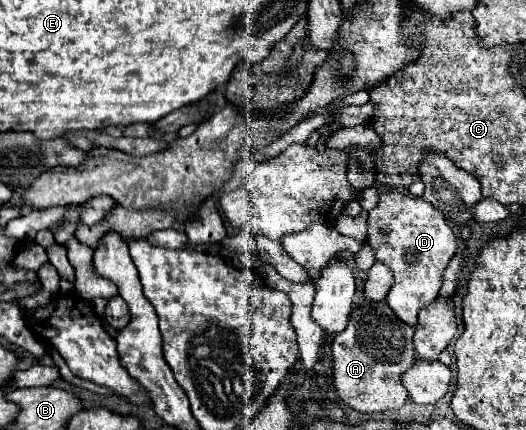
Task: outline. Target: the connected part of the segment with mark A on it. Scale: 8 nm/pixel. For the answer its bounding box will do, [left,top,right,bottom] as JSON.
[333,301,415,413]

